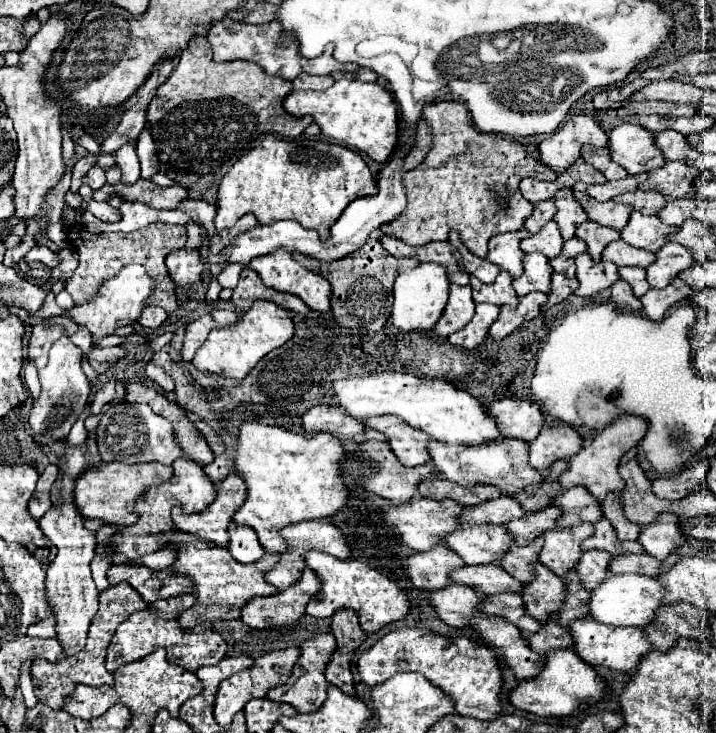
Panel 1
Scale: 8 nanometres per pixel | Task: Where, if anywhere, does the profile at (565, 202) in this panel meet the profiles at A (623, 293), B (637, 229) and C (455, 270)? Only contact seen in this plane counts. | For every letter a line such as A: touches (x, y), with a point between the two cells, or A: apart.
A: apart
B: apart
C: apart

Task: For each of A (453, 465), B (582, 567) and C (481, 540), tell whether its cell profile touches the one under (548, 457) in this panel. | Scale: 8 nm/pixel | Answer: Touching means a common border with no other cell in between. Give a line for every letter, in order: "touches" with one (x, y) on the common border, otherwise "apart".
A: touches (528, 460)
B: apart
C: apart

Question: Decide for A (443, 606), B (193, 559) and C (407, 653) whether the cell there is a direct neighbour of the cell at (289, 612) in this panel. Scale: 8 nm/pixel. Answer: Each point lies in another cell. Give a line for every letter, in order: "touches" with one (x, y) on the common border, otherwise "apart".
A: apart
B: touches (255, 596)
C: apart

